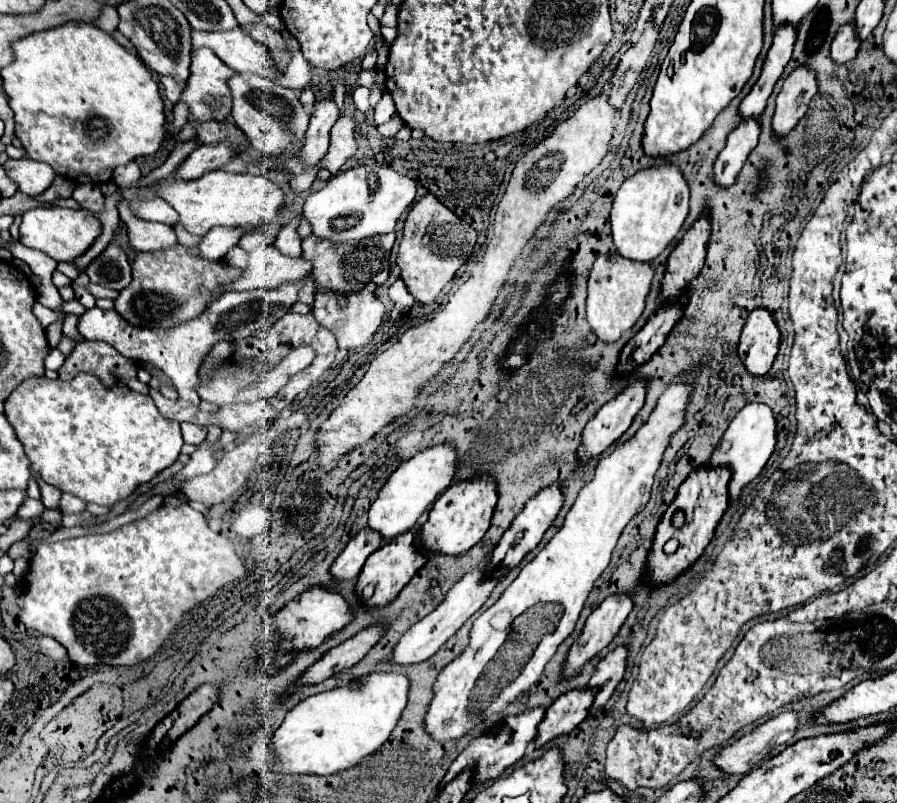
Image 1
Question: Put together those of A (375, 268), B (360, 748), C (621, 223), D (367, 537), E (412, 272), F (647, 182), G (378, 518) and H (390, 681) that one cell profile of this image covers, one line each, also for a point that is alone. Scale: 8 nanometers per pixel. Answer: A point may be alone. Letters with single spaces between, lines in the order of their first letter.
A
B H
C F
D
E
G

